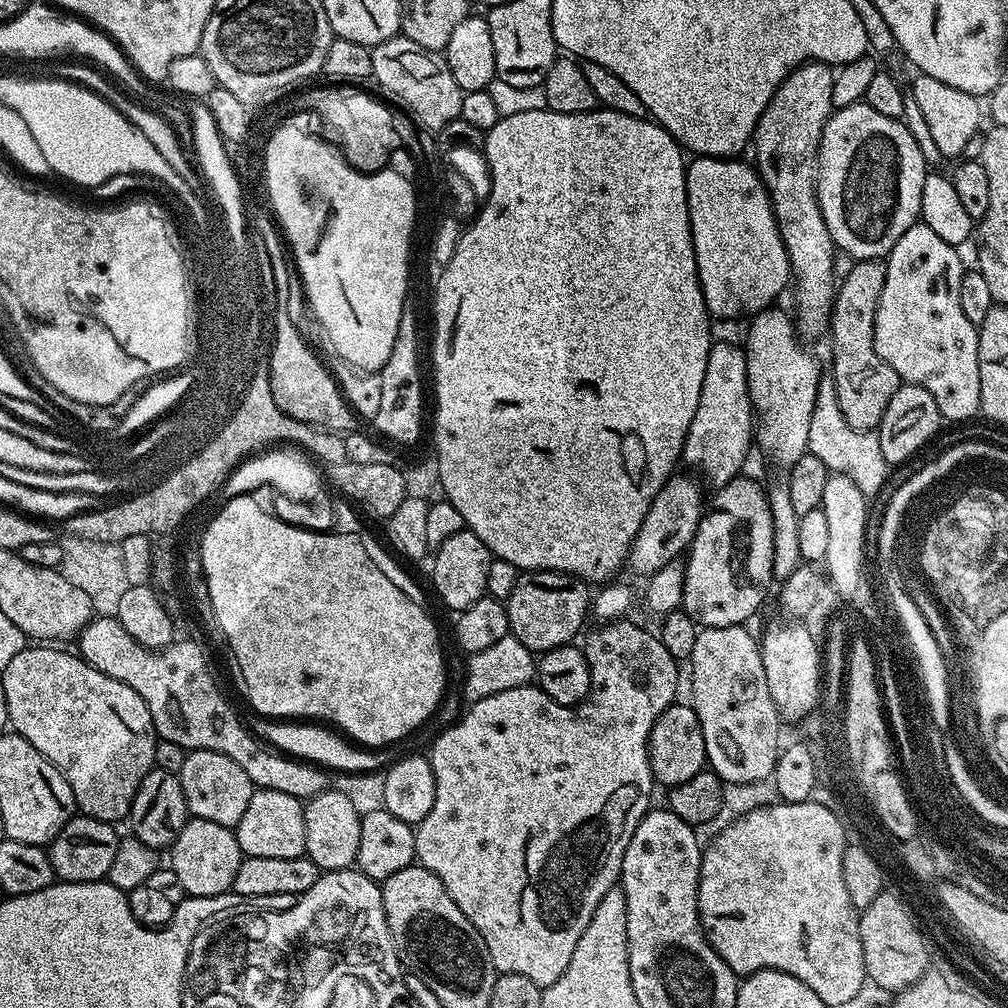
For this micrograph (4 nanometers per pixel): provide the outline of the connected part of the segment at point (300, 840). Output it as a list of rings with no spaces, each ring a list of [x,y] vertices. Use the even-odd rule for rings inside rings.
[[[262,788],[253,791],[250,806],[246,806],[246,814],[242,814],[236,823],[234,843],[244,856],[254,858],[298,858],[305,855],[304,804],[298,798],[278,790]]]

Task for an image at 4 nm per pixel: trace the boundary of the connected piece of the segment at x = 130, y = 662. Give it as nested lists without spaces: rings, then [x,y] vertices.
[[[97,615],[80,631],[78,643],[78,655],[90,666],[94,666],[94,670],[102,670],[102,674],[129,684],[140,695],[142,702],[146,702],[146,710],[150,710],[150,718],[154,722],[159,739],[178,742],[178,746],[185,750],[201,748],[226,754],[226,758],[238,762],[238,766],[242,766],[248,776],[252,773],[252,748],[256,748],[256,744],[248,740],[248,730],[242,720],[235,717],[226,706],[221,685],[208,673],[208,660],[197,641],[175,641],[163,648],[147,648],[130,638],[130,634],[126,634],[116,617]]]

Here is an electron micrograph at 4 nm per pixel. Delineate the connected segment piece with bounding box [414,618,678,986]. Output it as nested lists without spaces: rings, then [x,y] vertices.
[[[621,618],[601,623],[596,626],[600,628],[594,629],[589,634],[588,641],[582,644],[584,657],[590,666],[592,683],[582,702],[570,707],[562,706],[536,684],[511,687],[510,690],[473,701],[468,706],[468,712],[456,725],[446,729],[428,752],[431,768],[434,770],[435,798],[429,814],[414,830],[416,860],[421,867],[439,878],[455,905],[478,930],[497,973],[522,974],[530,982],[541,986],[553,984],[558,982],[558,978],[562,978],[566,966],[570,966],[574,946],[578,946],[578,938],[582,938],[582,930],[590,926],[590,918],[594,918],[594,910],[598,910],[598,902],[606,898],[611,888],[617,887],[620,863],[626,854],[626,846],[630,846],[630,838],[638,822],[650,811],[651,804],[648,803],[652,800],[654,781],[648,757],[648,735],[654,722],[658,722],[658,718],[677,699],[672,667],[677,667],[678,661],[672,657],[670,650],[666,650],[655,631],[647,632],[630,621],[631,619]]]

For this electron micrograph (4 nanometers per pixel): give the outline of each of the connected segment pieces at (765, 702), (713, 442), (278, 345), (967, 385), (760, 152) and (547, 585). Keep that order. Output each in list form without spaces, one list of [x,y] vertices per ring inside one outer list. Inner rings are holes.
[[[745,625],[699,629],[695,636],[694,649],[688,659],[691,670],[688,698],[698,716],[699,725],[702,726],[706,762],[709,769],[726,784],[751,784],[769,779],[775,773],[776,760],[782,746],[782,718],[770,696],[759,641],[746,629]]]
[[[713,343],[706,358],[706,378],[702,378],[698,410],[694,410],[690,430],[686,430],[683,463],[688,463],[693,473],[699,474],[705,481],[708,479],[711,487],[717,489],[745,471],[748,451],[753,451],[753,448],[754,409],[747,388],[744,348],[739,343]]]
[[[280,284],[276,289],[276,314],[269,354],[270,391],[274,402],[280,410],[298,422],[310,423],[316,428],[339,434],[357,431],[358,417],[340,391],[335,375],[330,371],[329,365],[327,368],[312,353],[312,348],[304,341],[302,332],[301,326],[290,322],[287,294],[284,293],[284,284]]]
[[[914,226],[894,242],[892,249],[888,251],[884,269],[886,270],[886,282],[882,282],[882,298],[878,298],[878,310],[876,311],[876,325],[874,326],[874,350],[882,362],[886,362],[888,371],[896,372],[900,375],[901,381],[905,384],[922,386],[922,390],[930,390],[934,402],[938,402],[938,410],[945,421],[948,420],[968,420],[980,411],[980,387],[978,386],[978,346],[980,345],[980,333],[977,325],[962,314],[962,301],[958,293],[962,290],[962,278],[966,271],[966,265],[960,261],[958,248],[950,242],[944,242],[938,238],[933,230],[925,226]]]
[[[809,62],[798,68],[793,68],[788,77],[778,86],[774,98],[770,98],[762,118],[756,124],[754,137],[754,148],[756,144],[754,167],[760,173],[760,181],[768,189],[774,218],[778,222],[782,242],[788,251],[788,261],[792,264],[794,288],[796,284],[795,327],[801,337],[809,336],[812,340],[818,339],[823,332],[825,335],[830,328],[834,295],[834,269],[838,253],[836,245],[830,238],[830,230],[826,230],[826,218],[822,218],[822,210],[818,206],[818,194],[816,193],[818,146],[822,138],[822,130],[834,111],[832,106],[833,86],[834,72],[829,65]]]
[[[521,571],[506,602],[508,609],[508,630],[533,654],[543,654],[563,644],[571,644],[577,638],[584,619],[590,616],[589,585],[577,576],[565,572]]]

